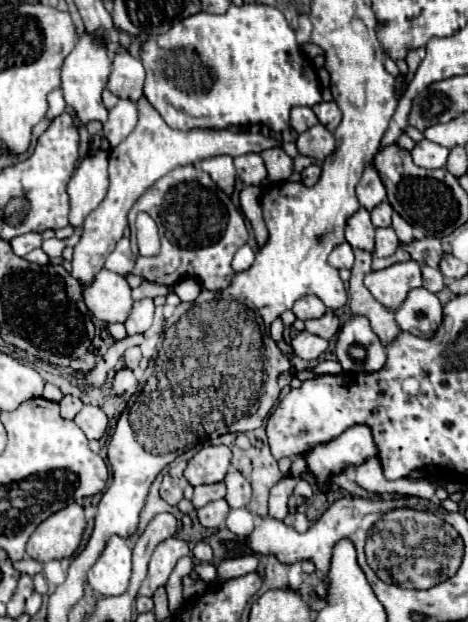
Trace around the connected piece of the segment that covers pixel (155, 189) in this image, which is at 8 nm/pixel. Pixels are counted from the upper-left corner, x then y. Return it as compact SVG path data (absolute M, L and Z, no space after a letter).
M182 166L182 168L176 168L176 170L168 172L156 184L152 184L140 196L140 200L134 204L132 212L128 214L128 224L130 224L132 236L134 236L134 218L136 218L138 212L146 212L146 214L150 214L156 220L156 224L160 228L162 250L154 258L138 256L132 274L142 276L148 282L166 284L166 286L174 286L176 282L180 282L184 278L198 278L200 284L206 290L224 290L232 282L232 278L234 278L234 270L230 266L232 264L232 256L234 256L234 252L240 246L246 244L248 230L244 226L244 218L240 216L240 212L236 210L232 200L228 196L224 196L224 192L220 192L216 188L216 184L212 182L212 178L206 172L202 172L202 170L194 168L194 166Z

